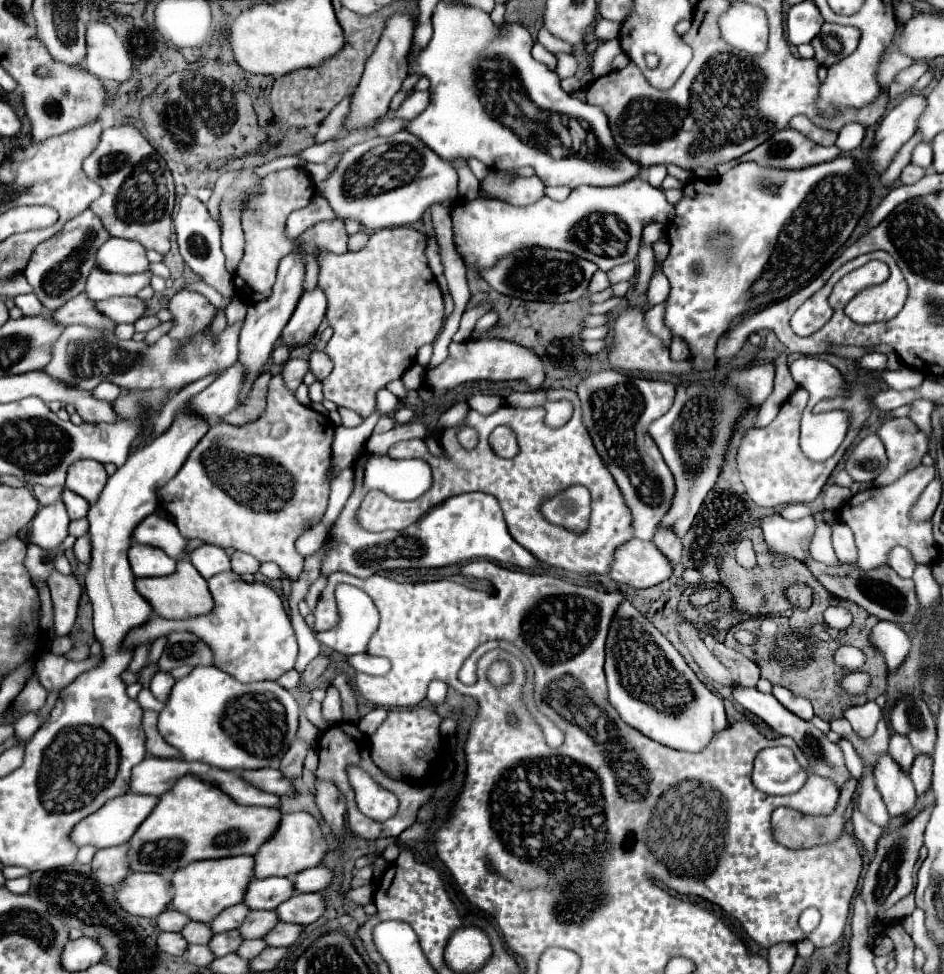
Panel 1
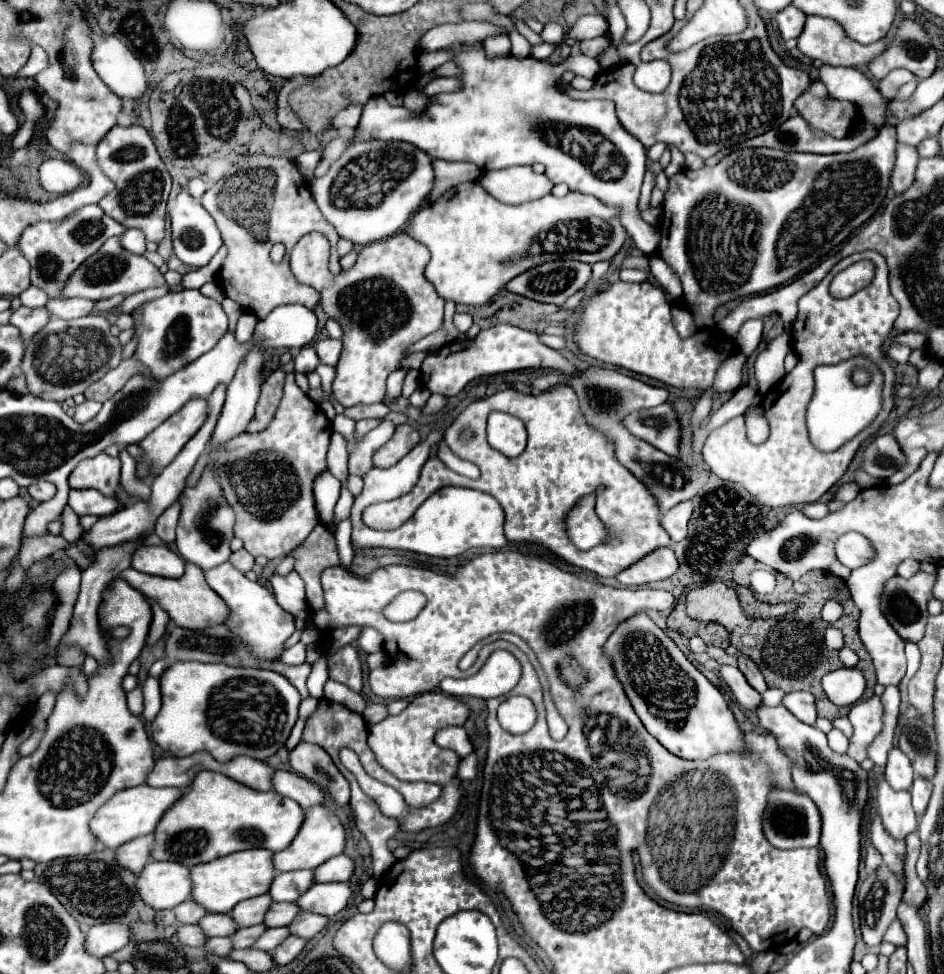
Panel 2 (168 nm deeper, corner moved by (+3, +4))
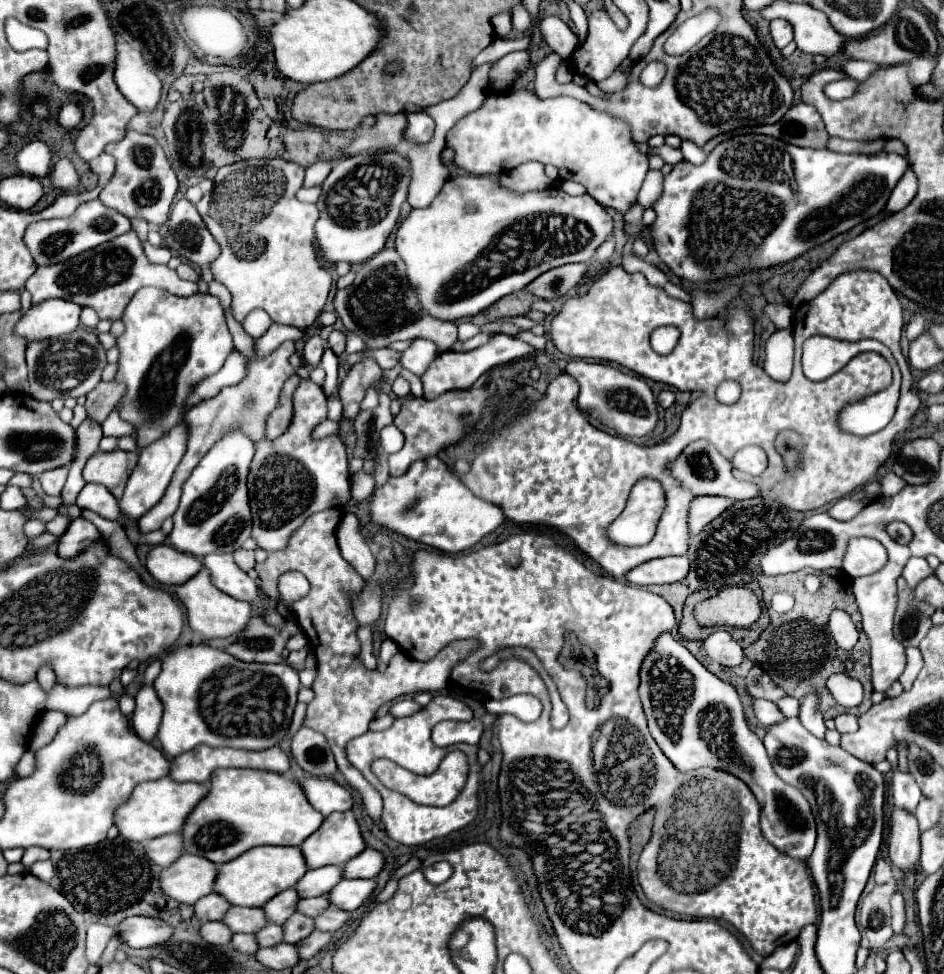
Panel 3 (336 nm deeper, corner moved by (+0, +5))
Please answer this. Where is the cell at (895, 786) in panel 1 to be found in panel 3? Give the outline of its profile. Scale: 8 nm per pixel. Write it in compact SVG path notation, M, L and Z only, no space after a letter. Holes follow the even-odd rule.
M894 806L888 818L888 856L900 870L914 870L920 858L920 828L912 812Z

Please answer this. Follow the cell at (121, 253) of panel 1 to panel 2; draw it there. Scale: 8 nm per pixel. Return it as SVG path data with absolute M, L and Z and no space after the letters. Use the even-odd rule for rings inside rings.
M127 229L125 235L121 235L121 243L127 251L131 251L135 255L145 253L145 235L139 229Z

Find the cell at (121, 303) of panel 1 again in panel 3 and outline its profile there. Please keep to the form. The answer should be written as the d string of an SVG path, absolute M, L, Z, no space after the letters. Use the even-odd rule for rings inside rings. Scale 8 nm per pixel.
M46 300L26 310L16 324L14 332L26 340L44 340L50 336L62 336L74 332L80 322L82 306L70 300Z

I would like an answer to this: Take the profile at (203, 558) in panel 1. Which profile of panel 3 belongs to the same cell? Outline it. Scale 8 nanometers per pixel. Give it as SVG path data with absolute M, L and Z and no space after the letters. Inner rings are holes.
M240 430L226 432L200 460L184 484L180 506L174 512L170 542L176 550L204 558L206 554L236 552L250 538L252 516L246 496L246 472L254 456L254 442Z

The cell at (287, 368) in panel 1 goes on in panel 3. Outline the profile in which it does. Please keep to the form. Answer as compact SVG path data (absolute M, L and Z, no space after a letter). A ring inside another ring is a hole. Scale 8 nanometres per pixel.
M310 336L310 338L306 340L304 354L302 354L304 364L306 364L306 366L318 366L324 348L326 348L326 342L324 342L320 336Z

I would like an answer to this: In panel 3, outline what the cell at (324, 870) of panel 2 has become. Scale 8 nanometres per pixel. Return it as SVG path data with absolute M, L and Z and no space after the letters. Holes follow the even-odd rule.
M366 848L354 860L346 862L344 878L374 878L384 866L384 856L378 850Z

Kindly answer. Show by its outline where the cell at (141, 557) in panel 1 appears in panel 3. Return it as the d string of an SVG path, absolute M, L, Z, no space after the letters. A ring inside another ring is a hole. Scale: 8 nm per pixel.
M160 544L148 552L144 566L160 584L184 584L202 568L202 560Z

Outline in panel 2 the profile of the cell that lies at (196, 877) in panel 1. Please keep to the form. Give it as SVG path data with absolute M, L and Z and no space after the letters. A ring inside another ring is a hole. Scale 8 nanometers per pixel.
M249 849L249 851L231 853L227 857L191 867L191 879L193 879L191 897L199 905L203 905L209 913L229 913L239 901L267 893L275 873L277 871L273 867L273 853L269 849Z

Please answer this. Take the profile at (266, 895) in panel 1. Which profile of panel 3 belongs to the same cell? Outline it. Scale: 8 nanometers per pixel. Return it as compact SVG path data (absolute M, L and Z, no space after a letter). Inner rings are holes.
M342 866L338 868L316 868L308 870L294 886L300 898L312 898L312 896L324 896L330 892L334 884L342 880Z

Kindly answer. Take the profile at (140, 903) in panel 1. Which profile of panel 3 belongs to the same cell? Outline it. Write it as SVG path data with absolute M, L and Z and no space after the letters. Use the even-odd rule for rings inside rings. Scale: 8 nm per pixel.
M182 854L172 866L162 870L160 890L182 904L194 904L212 892L214 878L216 864L210 864L202 856Z

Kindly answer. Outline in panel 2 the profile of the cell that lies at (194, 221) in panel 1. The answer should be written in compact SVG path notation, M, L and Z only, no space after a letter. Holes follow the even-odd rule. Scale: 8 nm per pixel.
M187 191L177 195L175 207L171 209L169 217L173 219L173 253L183 263L187 263L191 267L205 267L213 259L213 255L219 251L219 247L223 245L219 229L217 229L213 217Z

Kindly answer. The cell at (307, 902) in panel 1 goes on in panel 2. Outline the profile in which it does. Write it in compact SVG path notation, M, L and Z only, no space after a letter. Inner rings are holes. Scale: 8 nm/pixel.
M315 883L297 903L303 911L333 917L347 907L351 895L353 887L349 883Z

